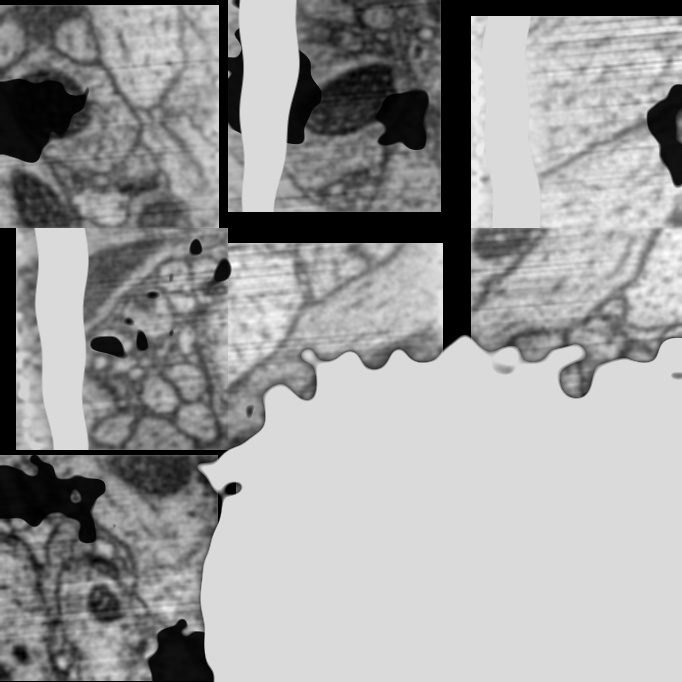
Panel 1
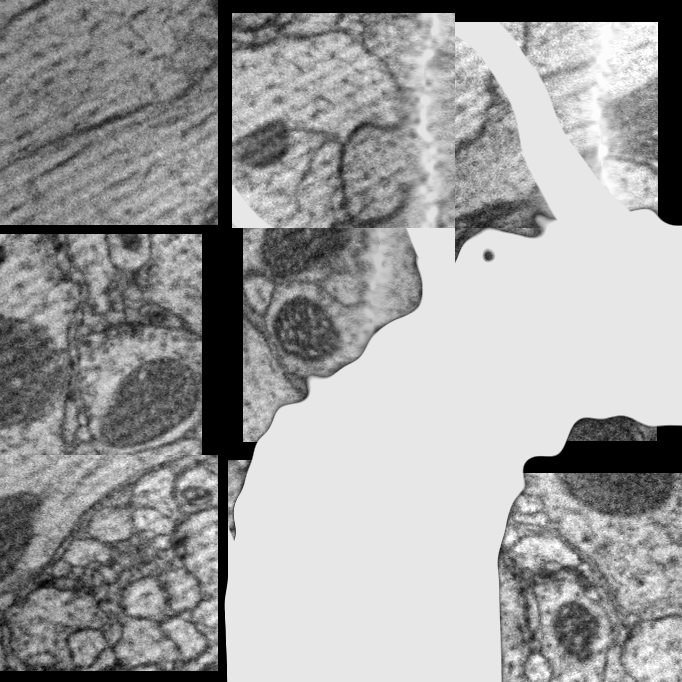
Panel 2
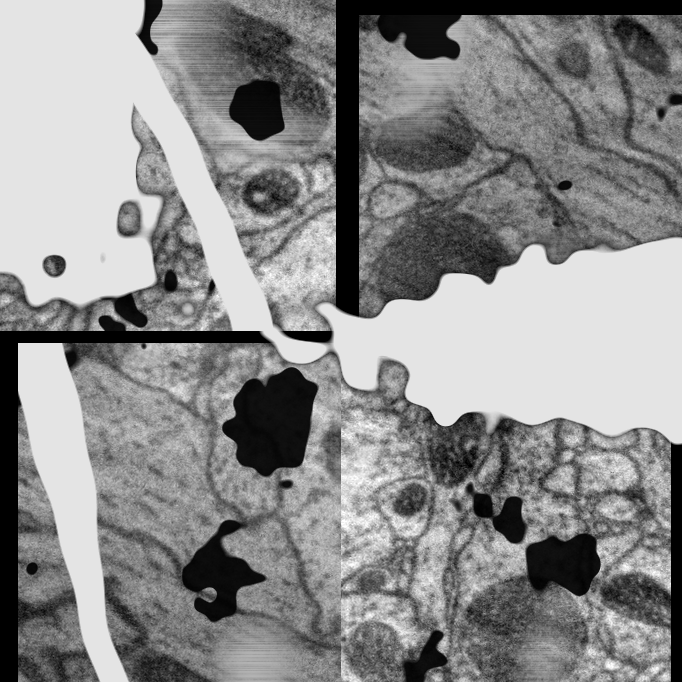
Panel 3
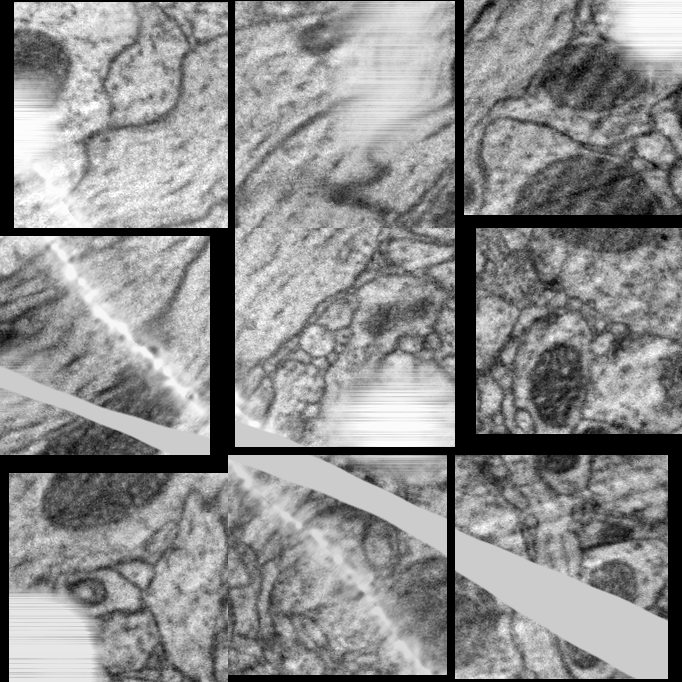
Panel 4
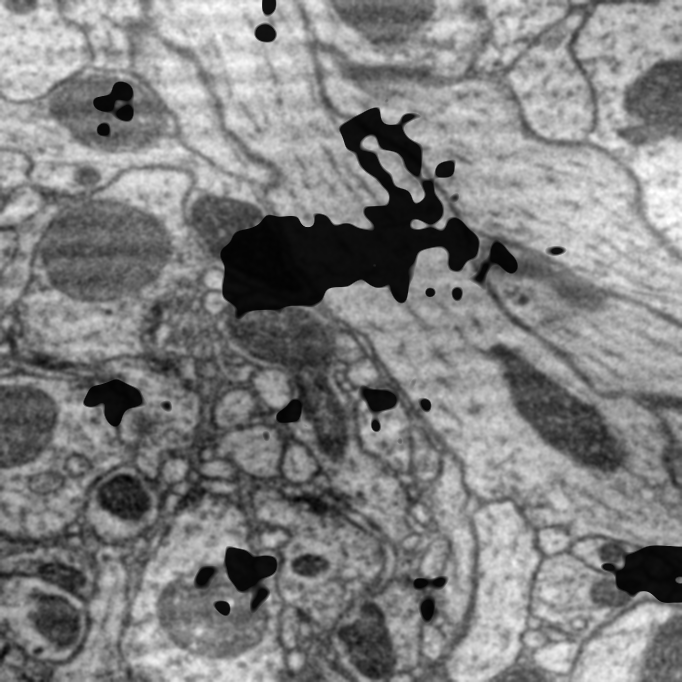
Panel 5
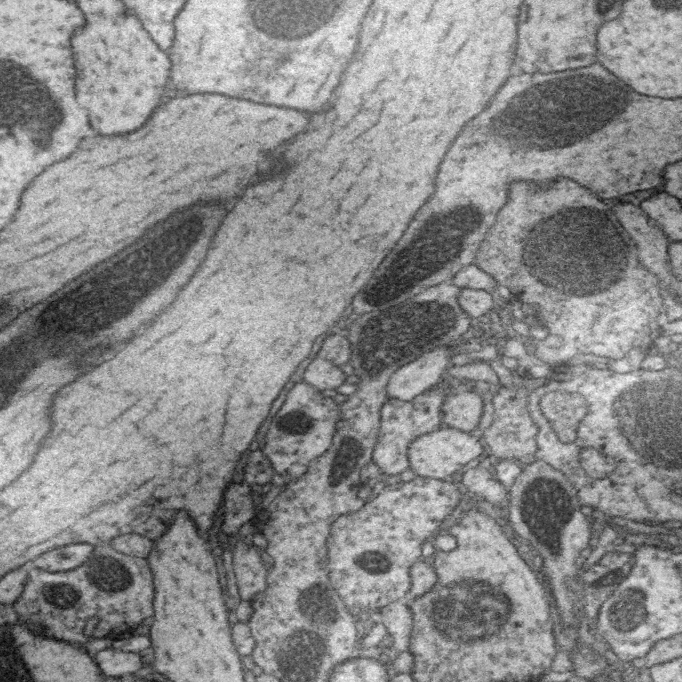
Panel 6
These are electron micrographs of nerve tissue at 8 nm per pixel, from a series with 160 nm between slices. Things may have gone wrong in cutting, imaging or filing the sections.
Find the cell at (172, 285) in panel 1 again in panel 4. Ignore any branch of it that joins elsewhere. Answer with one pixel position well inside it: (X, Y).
(412, 256)

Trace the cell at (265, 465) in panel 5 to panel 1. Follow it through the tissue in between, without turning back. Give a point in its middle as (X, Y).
(154, 441)

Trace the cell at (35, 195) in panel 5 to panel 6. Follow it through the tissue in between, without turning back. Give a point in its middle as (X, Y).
(679, 226)

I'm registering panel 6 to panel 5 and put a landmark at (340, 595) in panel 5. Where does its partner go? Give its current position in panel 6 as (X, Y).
(341, 595)

